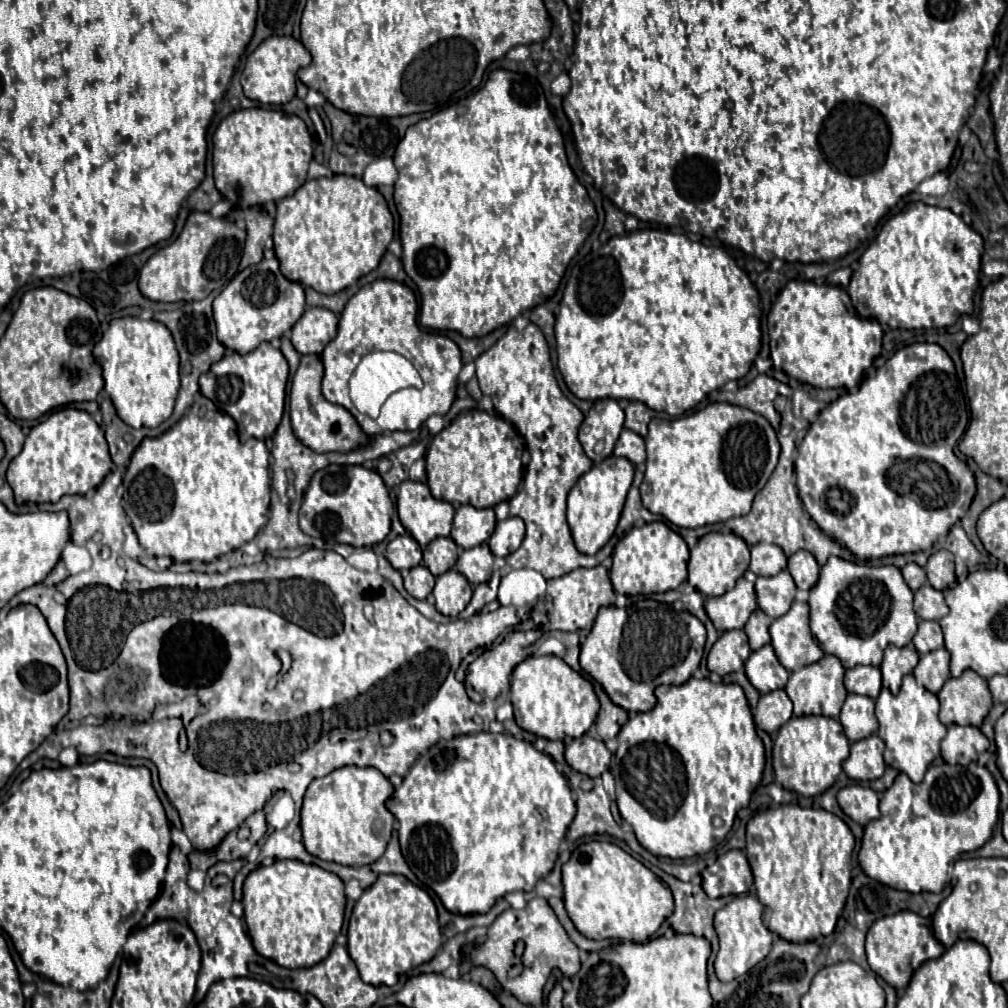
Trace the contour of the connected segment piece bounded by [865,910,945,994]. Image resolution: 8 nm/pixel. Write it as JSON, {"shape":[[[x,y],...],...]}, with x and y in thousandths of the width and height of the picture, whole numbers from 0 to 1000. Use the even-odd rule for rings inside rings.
{"shape":[[[890,905],[886,909],[878,909],[866,915],[860,925],[860,954],[868,966],[872,966],[882,978],[886,978],[892,986],[898,984],[898,976],[902,976],[906,964],[918,954],[934,948],[938,940],[928,933],[922,915],[908,905]]]}

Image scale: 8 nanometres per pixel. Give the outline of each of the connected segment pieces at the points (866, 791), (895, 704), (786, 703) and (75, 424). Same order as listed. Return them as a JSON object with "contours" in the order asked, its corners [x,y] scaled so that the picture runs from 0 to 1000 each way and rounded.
{"contours":[[[[852,778],[834,782],[830,788],[830,796],[832,796],[834,804],[854,819],[858,819],[864,813],[870,813],[874,810],[872,808],[872,788],[864,782],[852,780]]],[[[904,669],[896,673],[896,681],[890,690],[876,683],[870,692],[870,730],[878,736],[878,756],[892,766],[898,766],[906,776],[914,776],[920,760],[932,750],[932,738],[939,722],[932,716],[931,706],[930,690],[912,681]]],[[[767,685],[753,692],[749,704],[749,718],[751,722],[767,728],[771,726],[787,708],[787,700],[779,685]]],[[[61,405],[53,409],[45,419],[31,425],[25,435],[25,442],[17,454],[11,456],[7,466],[7,478],[15,488],[15,498],[57,498],[63,490],[86,490],[86,486],[98,482],[102,474],[114,466],[114,460],[108,452],[106,437],[98,421],[90,415],[90,411],[74,405]]]]}

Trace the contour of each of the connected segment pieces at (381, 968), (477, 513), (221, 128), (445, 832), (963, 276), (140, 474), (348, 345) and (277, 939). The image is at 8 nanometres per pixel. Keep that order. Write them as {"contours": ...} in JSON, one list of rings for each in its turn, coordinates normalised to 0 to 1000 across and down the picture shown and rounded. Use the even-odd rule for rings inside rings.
{"contours":[[[[378,867],[370,879],[360,883],[344,921],[346,946],[358,970],[370,978],[390,978],[396,966],[426,954],[438,937],[439,929],[428,889],[394,867]]],[[[465,500],[457,502],[451,508],[449,514],[449,524],[447,524],[447,534],[461,546],[479,540],[485,536],[485,532],[491,526],[491,508],[489,504],[469,504]]],[[[247,107],[235,109],[219,119],[211,133],[211,177],[213,187],[219,190],[223,198],[227,198],[235,206],[249,206],[261,204],[263,200],[275,200],[283,194],[289,194],[305,177],[305,167],[311,157],[311,139],[297,115],[275,111],[275,109],[261,109],[261,107]]],[[[475,726],[475,728],[459,728],[449,732],[443,738],[434,738],[430,740],[424,748],[420,748],[414,758],[410,758],[404,766],[404,770],[400,772],[400,778],[396,782],[392,782],[390,790],[384,794],[384,802],[386,806],[394,812],[396,815],[396,835],[398,835],[398,845],[402,849],[402,855],[406,857],[408,865],[424,879],[428,881],[436,893],[439,895],[439,899],[449,905],[449,907],[481,907],[485,905],[485,901],[499,891],[503,885],[527,885],[531,875],[539,869],[543,869],[553,853],[555,847],[555,837],[561,831],[563,819],[566,817],[568,810],[570,810],[570,794],[568,794],[568,786],[563,780],[561,770],[551,762],[549,754],[531,744],[525,736],[521,734],[513,734],[507,728],[487,728],[487,726]]],[[[910,200],[900,210],[894,210],[876,222],[870,236],[854,254],[852,266],[846,270],[840,290],[848,308],[856,315],[868,315],[884,325],[914,327],[945,323],[951,313],[965,310],[965,290],[971,282],[973,254],[975,236],[963,224],[959,224],[953,214],[938,206]]],[[[195,391],[193,395],[193,401],[189,403],[188,411],[184,411],[170,427],[166,427],[164,431],[156,433],[156,435],[144,435],[140,438],[140,442],[132,448],[130,452],[130,460],[126,464],[126,470],[122,474],[122,482],[128,490],[128,496],[130,496],[130,502],[126,504],[126,512],[130,514],[130,520],[134,524],[134,530],[138,534],[138,540],[144,544],[146,550],[150,552],[168,552],[172,554],[174,558],[188,558],[188,556],[199,556],[199,558],[211,558],[213,554],[229,548],[229,546],[235,546],[237,542],[241,542],[243,538],[251,536],[253,530],[257,528],[257,524],[261,524],[267,516],[267,492],[269,492],[269,484],[267,484],[267,446],[263,442],[261,437],[255,437],[255,435],[249,435],[247,440],[239,440],[237,435],[235,435],[235,421],[233,417],[215,407],[211,399],[207,399],[205,395],[201,395],[199,391]]],[[[372,278],[360,284],[342,304],[336,315],[336,329],[334,335],[324,341],[320,347],[320,361],[322,361],[322,375],[320,375],[320,393],[344,405],[358,425],[364,431],[378,431],[378,429],[392,429],[392,427],[414,427],[428,411],[443,411],[453,385],[453,371],[457,367],[457,349],[449,337],[439,331],[418,327],[414,321],[414,298],[412,292],[392,278]],[[372,347],[392,347],[394,351],[402,353],[418,371],[420,387],[416,385],[398,385],[390,389],[378,403],[374,415],[366,415],[364,411],[354,409],[346,395],[346,375],[356,361],[356,357]]],[[[275,853],[269,859],[253,861],[243,871],[239,895],[243,901],[245,925],[249,929],[253,944],[259,946],[261,950],[271,952],[273,956],[277,956],[281,960],[289,960],[289,962],[307,960],[307,958],[322,952],[340,919],[342,885],[340,885],[338,871],[313,857],[301,857],[297,853]]]]}

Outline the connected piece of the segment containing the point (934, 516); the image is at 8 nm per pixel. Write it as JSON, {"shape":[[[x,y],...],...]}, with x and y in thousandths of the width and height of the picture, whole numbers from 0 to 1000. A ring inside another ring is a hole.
{"shape":[[[904,341],[898,343],[894,347],[890,347],[880,359],[878,363],[874,363],[870,367],[868,373],[858,375],[852,382],[850,389],[832,393],[828,399],[824,399],[814,411],[813,415],[803,423],[797,438],[791,444],[791,454],[789,454],[789,472],[791,472],[791,484],[793,484],[793,494],[797,498],[797,504],[801,506],[801,510],[813,520],[813,524],[824,532],[828,538],[836,540],[840,546],[844,546],[852,556],[866,556],[866,554],[876,554],[876,552],[888,552],[888,550],[906,550],[912,546],[924,546],[926,540],[932,536],[932,532],[939,532],[941,524],[957,512],[957,508],[963,502],[963,496],[967,492],[967,472],[965,468],[959,464],[959,460],[955,456],[951,456],[945,448],[949,437],[955,433],[957,425],[959,425],[959,403],[957,403],[957,395],[955,389],[951,385],[949,379],[949,369],[947,369],[947,361],[941,355],[941,351],[932,343],[932,341]],[[906,484],[914,484],[918,488],[920,498],[914,498],[908,490]]]}

